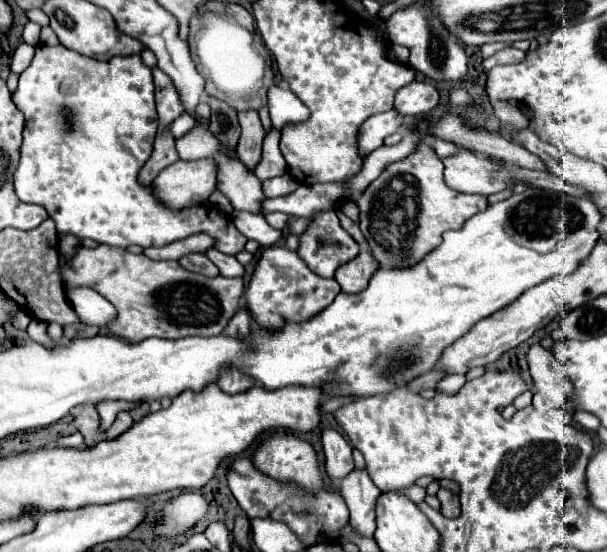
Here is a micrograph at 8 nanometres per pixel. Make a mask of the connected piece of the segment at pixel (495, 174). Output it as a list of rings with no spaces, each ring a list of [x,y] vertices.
[[[458,151],[454,157],[448,157],[442,161],[444,163],[444,177],[446,177],[446,185],[462,191],[462,193],[478,193],[478,195],[492,195],[492,193],[500,193],[506,191],[512,183],[526,183],[526,185],[534,185],[534,187],[542,187],[542,189],[554,189],[558,193],[564,195],[574,195],[574,197],[588,197],[582,189],[578,187],[570,187],[566,181],[562,181],[560,177],[554,177],[554,173],[550,171],[530,171],[530,169],[522,169],[522,167],[504,167],[500,163],[494,163],[486,157],[478,157],[476,153],[470,151]]]

